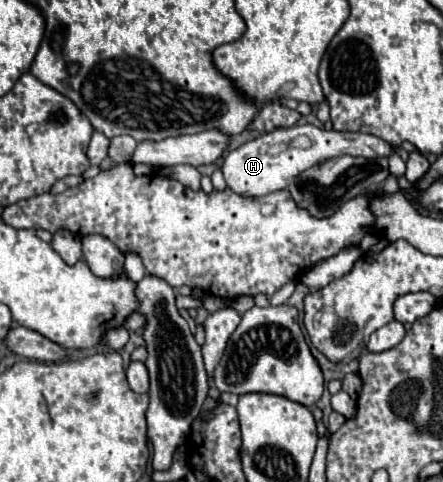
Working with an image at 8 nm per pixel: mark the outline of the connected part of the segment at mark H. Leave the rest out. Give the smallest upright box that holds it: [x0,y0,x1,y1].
[223,124,393,196]

